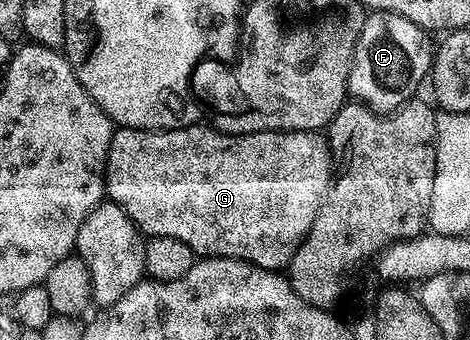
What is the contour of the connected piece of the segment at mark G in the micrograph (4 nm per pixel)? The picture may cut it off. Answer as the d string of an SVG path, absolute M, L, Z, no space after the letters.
M202 125L179 130L115 129L106 157L109 201L117 204L143 235L184 240L194 255L202 258L235 258L265 270L285 271L328 196L332 151L327 135L312 130L222 134Z

